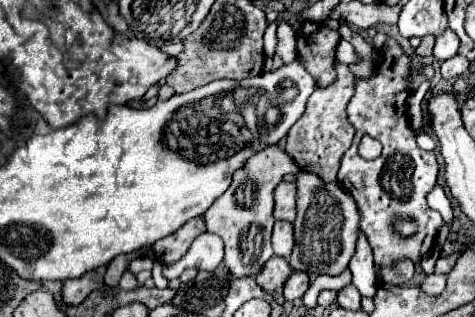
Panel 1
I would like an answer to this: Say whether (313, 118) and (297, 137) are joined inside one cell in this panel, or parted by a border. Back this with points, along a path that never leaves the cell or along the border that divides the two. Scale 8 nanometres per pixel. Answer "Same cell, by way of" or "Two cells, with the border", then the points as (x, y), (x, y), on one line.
Same cell, by way of (307, 138)

